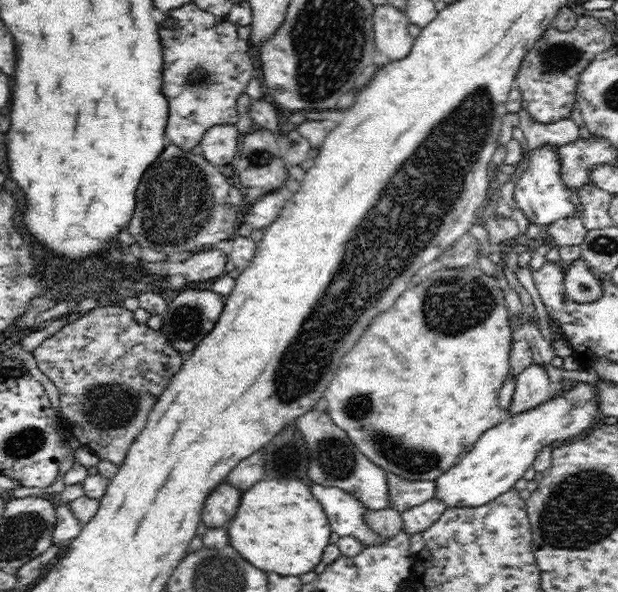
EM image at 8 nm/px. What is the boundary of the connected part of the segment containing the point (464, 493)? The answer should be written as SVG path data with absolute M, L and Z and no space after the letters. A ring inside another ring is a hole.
M577 382L572 385L570 391L561 391L560 397L556 399L551 398L544 401L542 405L538 405L536 409L518 413L518 415L509 416L506 421L498 423L498 425L491 427L485 431L476 444L474 449L464 453L452 467L449 467L442 475L435 479L435 491L433 497L438 501L445 503L448 508L450 507L484 507L493 499L496 499L503 493L513 491L514 483L518 479L522 479L524 473L532 467L532 462L536 454L553 442L561 442L575 438L583 431L590 431L594 428L596 422L600 421L602 417L597 411L597 391L595 391L595 384L588 382Z

